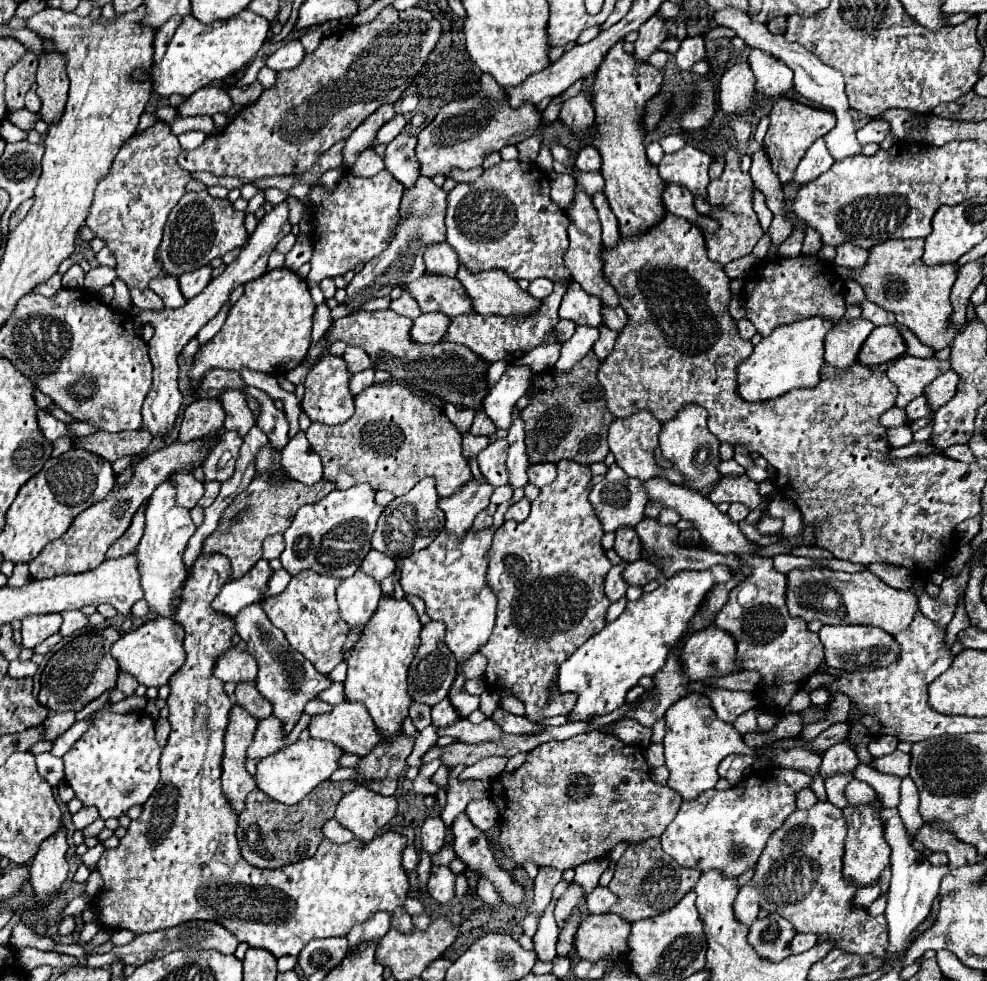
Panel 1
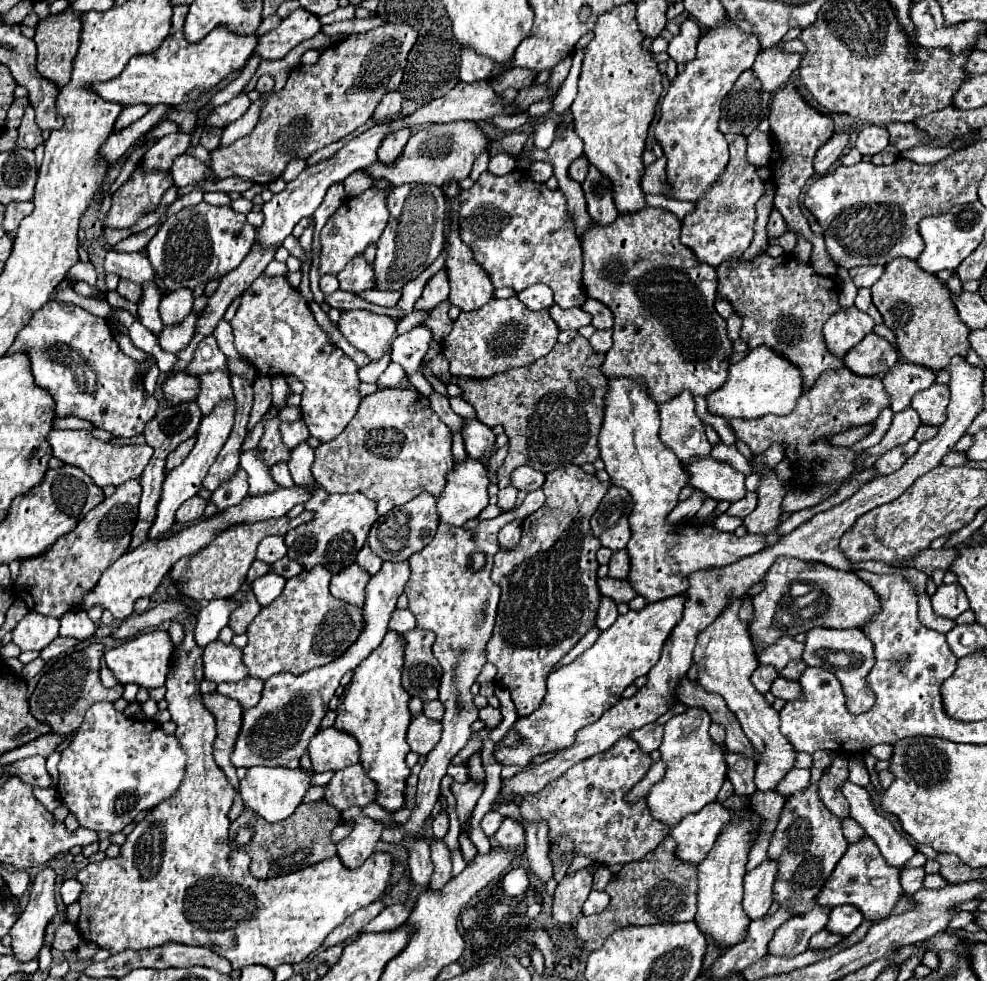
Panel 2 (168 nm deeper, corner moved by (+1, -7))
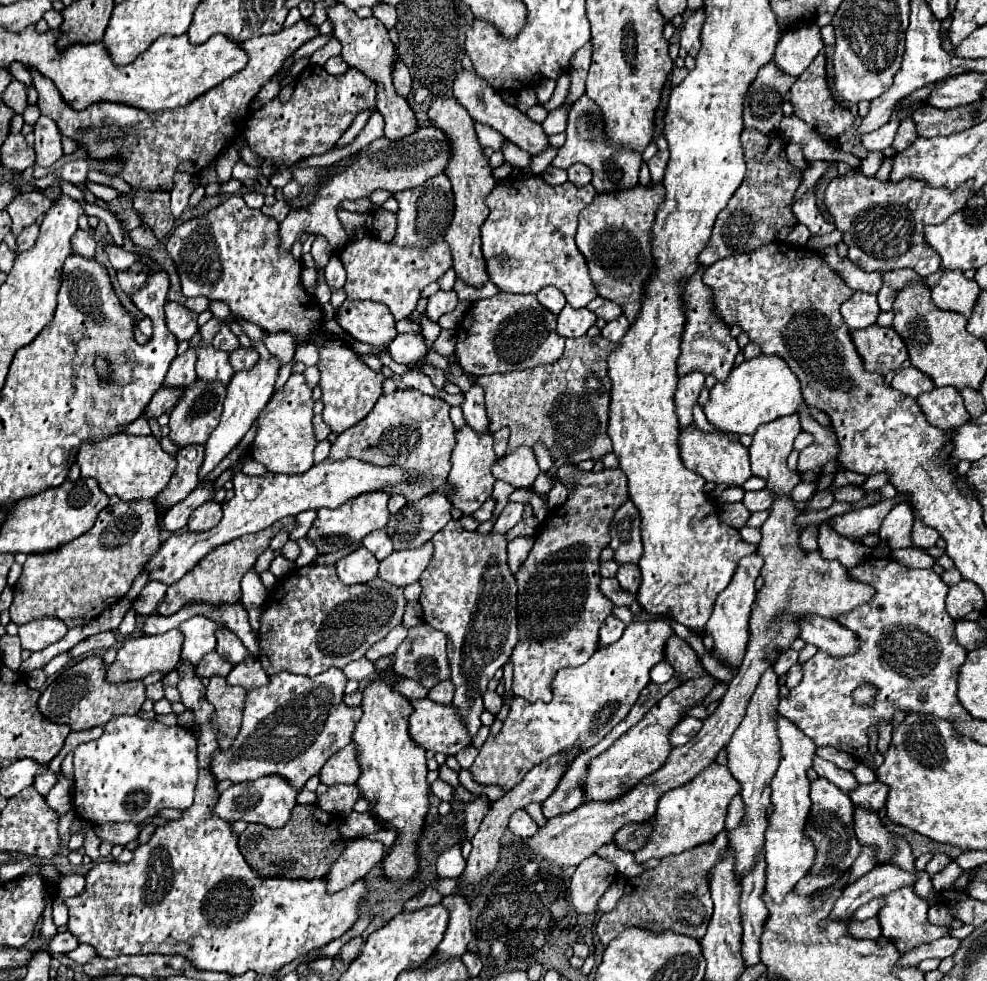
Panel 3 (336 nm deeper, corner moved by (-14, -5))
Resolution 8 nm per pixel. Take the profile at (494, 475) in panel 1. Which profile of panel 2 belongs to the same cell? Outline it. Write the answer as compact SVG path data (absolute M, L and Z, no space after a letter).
M464 418L464 426L462 426L462 438L464 438L464 448L466 454L470 458L480 460L482 454L494 444L494 432L482 424L476 418Z

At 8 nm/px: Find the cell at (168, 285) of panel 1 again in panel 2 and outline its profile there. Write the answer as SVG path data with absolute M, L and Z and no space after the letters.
M110 250L106 254L106 260L104 260L104 270L114 272L120 278L128 278L136 284L154 280L154 270L152 270L148 258L140 252L130 252L128 254L128 252Z

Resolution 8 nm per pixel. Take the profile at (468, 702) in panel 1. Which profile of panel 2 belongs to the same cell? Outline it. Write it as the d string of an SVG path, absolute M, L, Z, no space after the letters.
M532 490L526 494L524 502L506 514L500 514L496 518L480 520L480 524L474 530L464 530L464 528L456 528L456 526L448 526L448 524L440 524L436 530L434 540L424 546L420 552L410 556L410 570L412 576L404 588L404 594L408 596L408 610L416 616L416 626L422 630L432 630L436 634L436 640L432 644L432 652L436 656L436 660L442 666L442 678L440 678L440 690L438 690L438 700L444 704L446 712L442 718L442 740L436 744L436 748L432 750L432 754L428 754L426 764L422 766L422 772L418 774L418 794L416 794L416 806L412 808L410 818L404 824L398 824L394 830L394 834L386 834L382 832L384 842L392 842L392 844L402 844L408 850L408 866L410 866L410 876L416 884L420 886L428 886L428 878L432 876L432 860L430 860L430 844L422 838L422 828L426 824L426 820L430 818L430 812L434 808L434 804L438 802L440 796L440 780L446 774L446 768L450 764L450 760L466 746L472 730L470 724L474 720L478 720L478 708L472 700L472 684L476 682L482 666L486 664L486 644L492 636L494 630L494 620L496 620L496 608L498 608L498 600L500 600L500 588L490 580L490 570L494 564L494 554L500 550L496 548L498 542L498 533L506 522L512 520L524 520L528 514L536 512L542 504L544 504L544 492L542 490Z

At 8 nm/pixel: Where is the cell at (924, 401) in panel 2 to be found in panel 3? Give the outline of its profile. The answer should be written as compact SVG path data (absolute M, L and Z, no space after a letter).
M953 386L925 392L917 398L917 404L923 410L927 422L941 430L957 428L969 422L969 412L963 404L963 398L959 392L955 392Z

